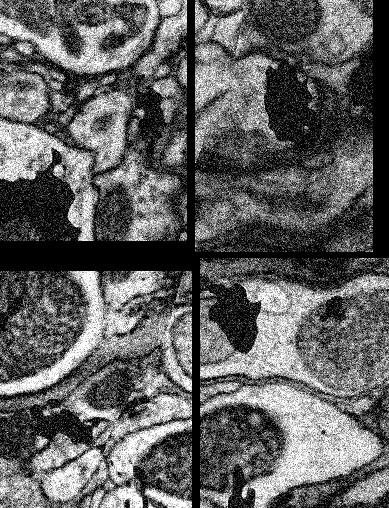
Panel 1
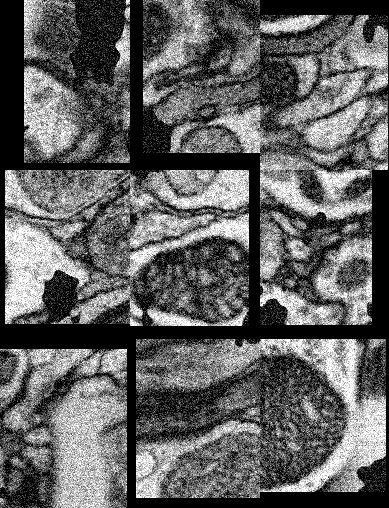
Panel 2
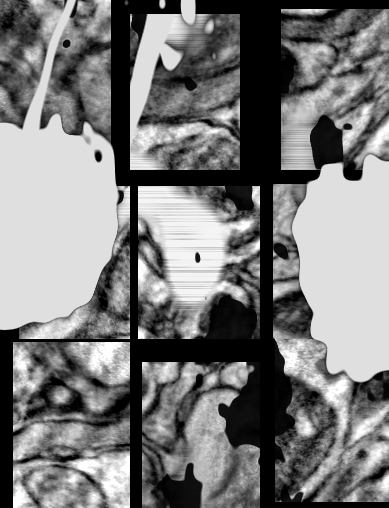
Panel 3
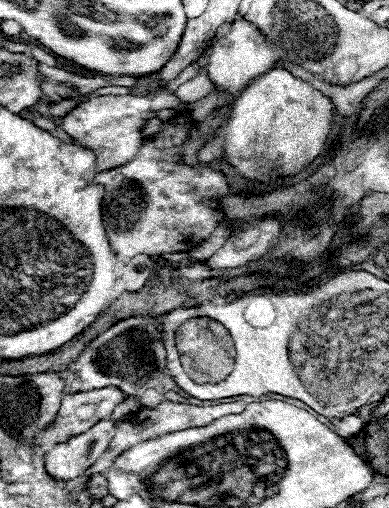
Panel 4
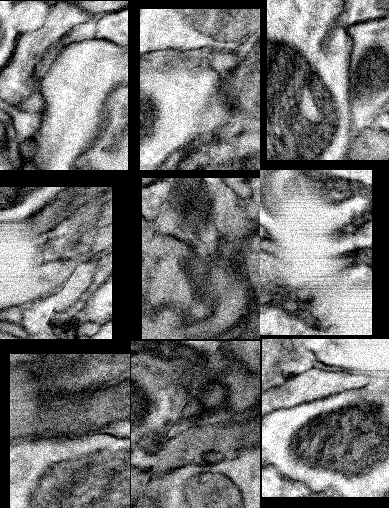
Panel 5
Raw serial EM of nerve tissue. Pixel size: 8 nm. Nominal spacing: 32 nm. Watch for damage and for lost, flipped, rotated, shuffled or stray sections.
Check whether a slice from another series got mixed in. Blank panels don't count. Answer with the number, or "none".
none

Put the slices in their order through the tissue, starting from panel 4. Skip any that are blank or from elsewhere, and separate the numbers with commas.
4, 1, 2, 5, 3

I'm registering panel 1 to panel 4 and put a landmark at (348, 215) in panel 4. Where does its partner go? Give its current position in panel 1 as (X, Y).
(350, 206)

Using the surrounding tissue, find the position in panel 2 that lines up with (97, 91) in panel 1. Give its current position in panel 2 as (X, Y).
(344, 237)

